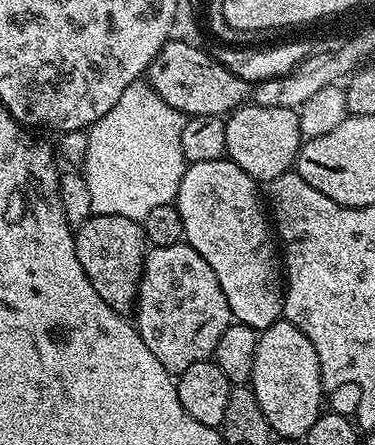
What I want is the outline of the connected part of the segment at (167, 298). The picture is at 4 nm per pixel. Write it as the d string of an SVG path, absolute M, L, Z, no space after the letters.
M184 242L173 246L151 248L143 263L143 277L139 283L139 294L133 309L133 323L141 334L141 342L149 346L149 350L157 357L157 362L165 366L165 370L178 374L189 370L193 362L212 359L217 342L221 342L221 334L233 323L229 302L221 290L221 282L217 274L213 274L213 266L197 254L190 244Z

